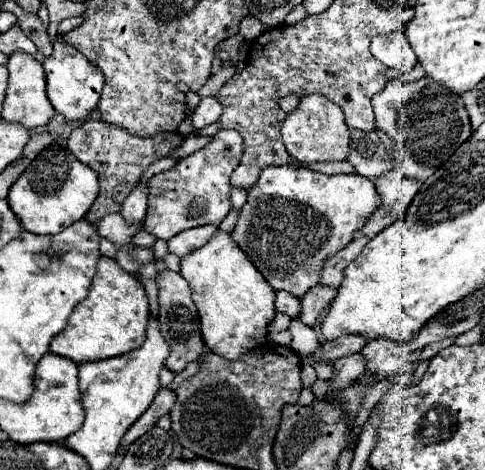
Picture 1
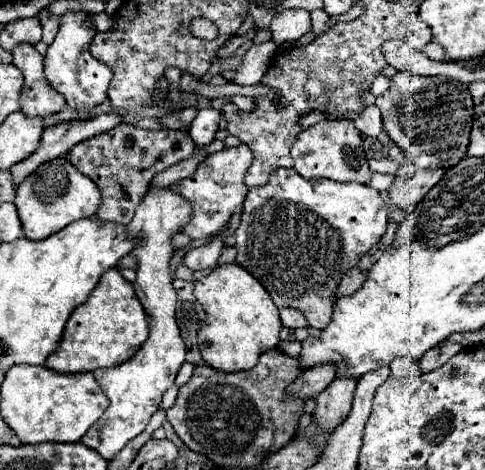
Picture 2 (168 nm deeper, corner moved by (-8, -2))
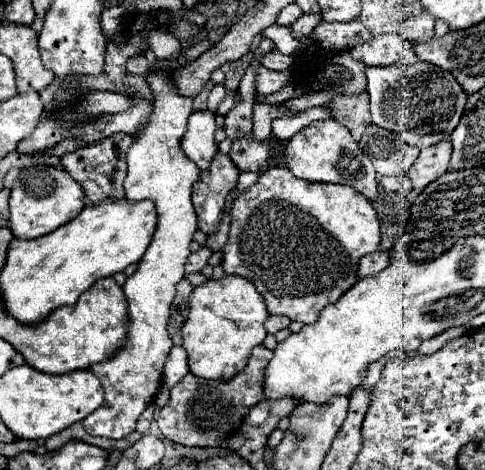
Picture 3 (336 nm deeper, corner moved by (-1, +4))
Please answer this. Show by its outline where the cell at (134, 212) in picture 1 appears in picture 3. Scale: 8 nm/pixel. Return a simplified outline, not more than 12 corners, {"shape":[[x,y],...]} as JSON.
{"shape":[[195,111],[181,141],[185,155],[209,169],[217,153],[215,115]]}

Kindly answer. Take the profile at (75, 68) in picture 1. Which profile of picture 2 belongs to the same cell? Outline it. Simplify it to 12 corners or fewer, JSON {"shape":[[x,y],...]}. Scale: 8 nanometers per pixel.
{"shape":[[86,13],[60,17],[44,75],[70,109],[106,101],[110,67],[88,45]]}

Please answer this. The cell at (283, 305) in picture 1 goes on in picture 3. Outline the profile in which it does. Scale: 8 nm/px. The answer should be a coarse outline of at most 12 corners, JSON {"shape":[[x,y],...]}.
{"shape":[[271,315],[265,321],[267,333],[275,335],[289,327],[289,319]]}

